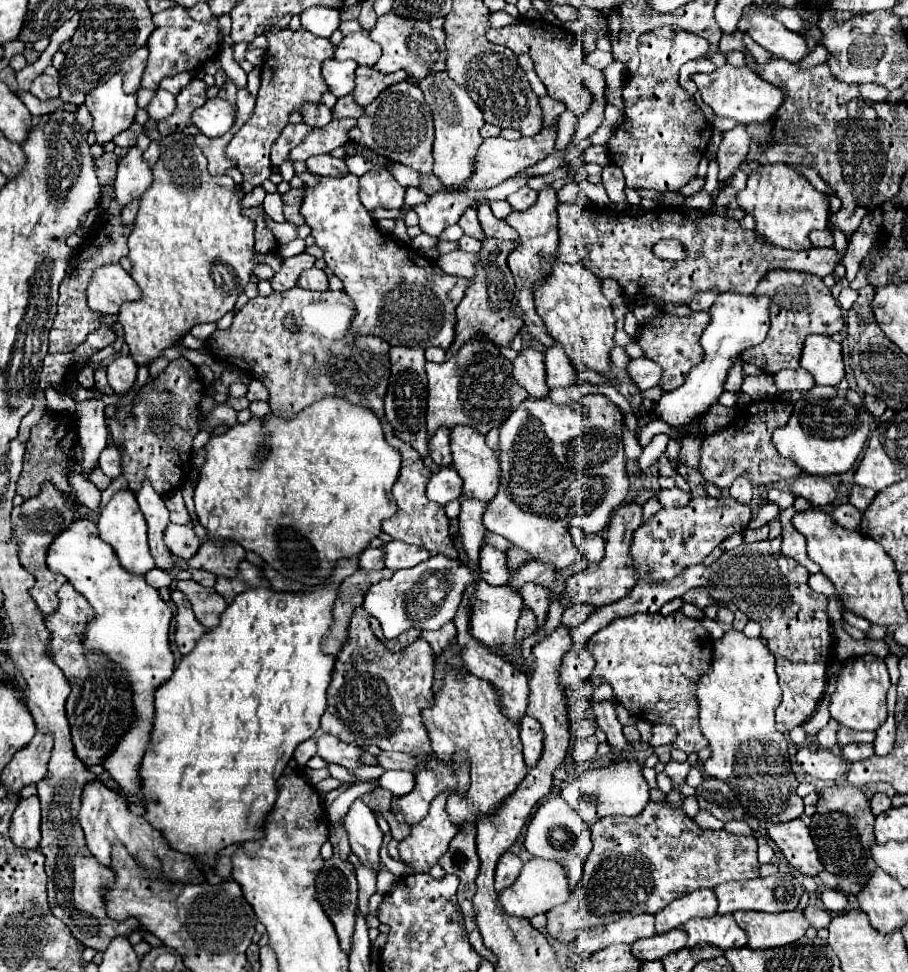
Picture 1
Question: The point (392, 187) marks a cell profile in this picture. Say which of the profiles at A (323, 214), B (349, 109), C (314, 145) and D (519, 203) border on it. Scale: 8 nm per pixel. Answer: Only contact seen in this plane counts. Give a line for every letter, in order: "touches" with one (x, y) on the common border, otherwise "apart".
A: touches (359, 198)
B: apart
C: apart
D: apart

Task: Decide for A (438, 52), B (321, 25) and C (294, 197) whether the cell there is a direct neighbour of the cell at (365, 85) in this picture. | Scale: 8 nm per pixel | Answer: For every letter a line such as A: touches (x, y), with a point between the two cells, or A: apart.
A: touches (392, 72)
B: apart
C: apart

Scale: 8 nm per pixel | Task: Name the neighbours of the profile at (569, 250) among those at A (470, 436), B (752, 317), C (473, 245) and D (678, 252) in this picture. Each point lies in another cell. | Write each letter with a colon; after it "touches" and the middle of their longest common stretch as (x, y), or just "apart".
A: apart
B: touches (737, 292)
C: apart
D: touches (667, 258)

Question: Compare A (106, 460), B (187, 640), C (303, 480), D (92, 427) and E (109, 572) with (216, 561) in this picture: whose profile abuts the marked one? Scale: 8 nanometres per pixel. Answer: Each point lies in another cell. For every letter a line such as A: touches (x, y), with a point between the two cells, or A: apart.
A: apart
B: apart
C: touches (227, 541)
D: apart
E: apart

